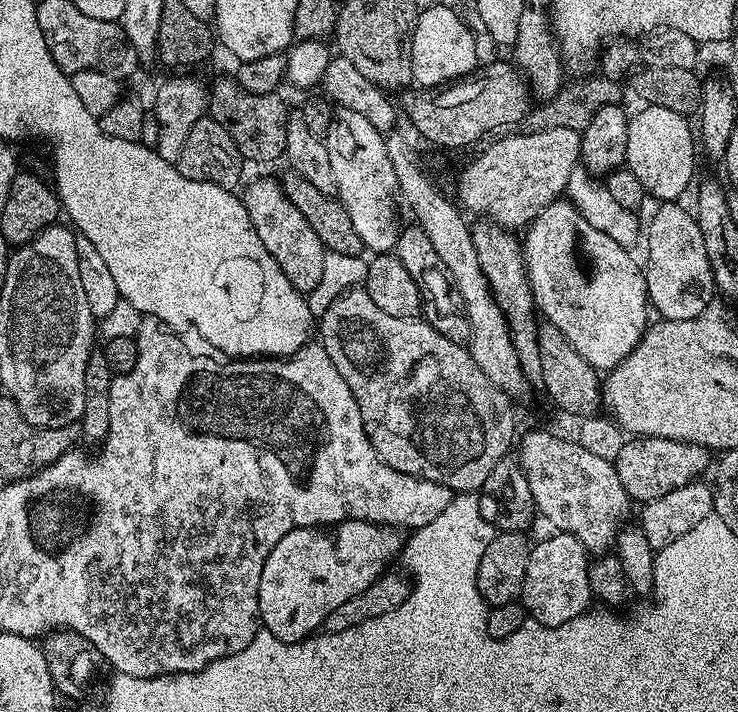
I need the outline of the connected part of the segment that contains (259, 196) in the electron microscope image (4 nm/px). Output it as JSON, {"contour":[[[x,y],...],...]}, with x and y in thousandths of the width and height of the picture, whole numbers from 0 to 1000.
{"contour":[[[352,247],[337,256],[336,265],[328,270],[328,279],[333,301],[339,301],[339,312],[344,312],[344,323],[350,323],[350,334],[355,334],[355,346],[360,346],[371,368],[382,374],[382,385],[393,390],[393,402],[409,413],[424,410],[434,400],[442,350],[436,334],[425,329],[420,312],[409,306],[404,289],[386,275],[383,257],[378,251]]]}

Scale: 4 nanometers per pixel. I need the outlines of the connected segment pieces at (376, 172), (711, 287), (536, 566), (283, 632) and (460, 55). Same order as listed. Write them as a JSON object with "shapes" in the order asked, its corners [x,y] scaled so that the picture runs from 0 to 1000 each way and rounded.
{"shapes":[[[[457,150],[450,160],[450,176],[443,191],[438,192],[442,211],[447,216],[447,239],[453,254],[453,270],[461,288],[474,301],[474,312],[480,312],[480,329],[485,329],[489,344],[500,348],[504,357],[526,357],[537,347],[539,319],[537,320],[537,284],[539,265],[534,233],[530,232],[528,216],[524,215],[522,187],[514,185],[501,170],[491,166],[491,160],[480,160],[480,154]]],[[[900,284],[893,288],[894,292],[883,303],[883,312],[878,320],[875,317],[875,337],[878,331],[878,372],[871,372],[870,381],[873,383],[873,395],[878,403],[878,419],[885,434],[894,437],[893,442],[902,449],[928,449],[930,447],[940,447],[942,444],[953,444],[961,437],[959,426],[965,421],[965,414],[972,414],[972,404],[969,402],[967,385],[963,383],[962,364],[958,362],[955,341],[951,334],[951,323],[946,317],[942,302],[936,296],[932,298],[925,292],[925,285],[921,284]]],[[[749,746],[748,753],[720,765],[713,789],[713,812],[707,817],[703,841],[710,858],[740,882],[762,879],[790,860],[798,858],[805,838],[797,810],[798,777],[778,750]]],[[[495,730],[393,744],[393,750],[383,753],[371,772],[366,772],[355,795],[350,857],[356,886],[394,904],[424,892],[469,840],[491,834],[496,823],[522,808],[526,787],[543,779],[545,753],[541,750],[535,740]]],[[[593,8],[576,11],[565,21],[564,41],[558,49],[558,110],[568,122],[595,124],[646,100],[645,56],[621,18],[618,11]]]]}

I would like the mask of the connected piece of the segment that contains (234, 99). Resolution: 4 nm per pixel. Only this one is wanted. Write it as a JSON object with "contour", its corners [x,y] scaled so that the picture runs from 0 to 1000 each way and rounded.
{"contour":[[[314,110],[293,112],[285,118],[280,162],[286,163],[290,171],[306,177],[306,188],[312,188],[312,194],[317,194],[317,205],[322,205],[332,226],[348,225],[352,230],[360,229],[362,225],[375,223],[378,226],[385,218],[388,205],[388,177],[393,153],[377,136],[378,133],[374,132],[339,132],[333,126],[328,126],[328,121]]]}

